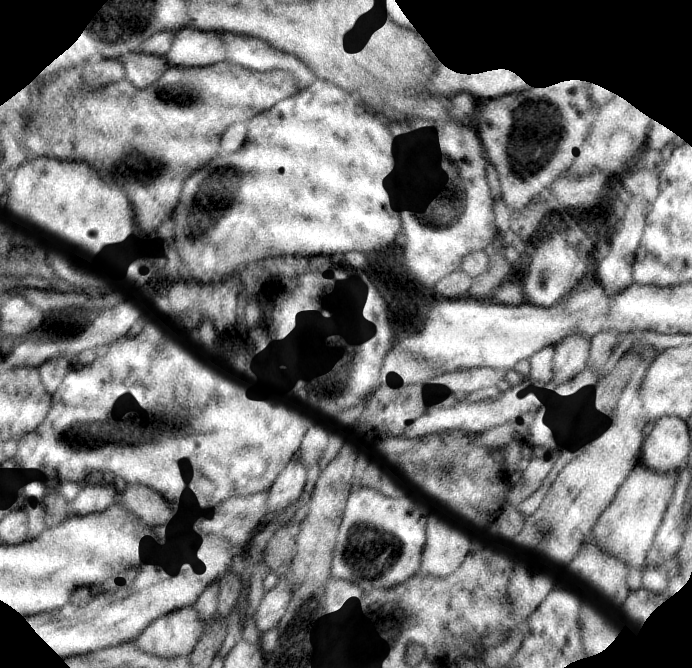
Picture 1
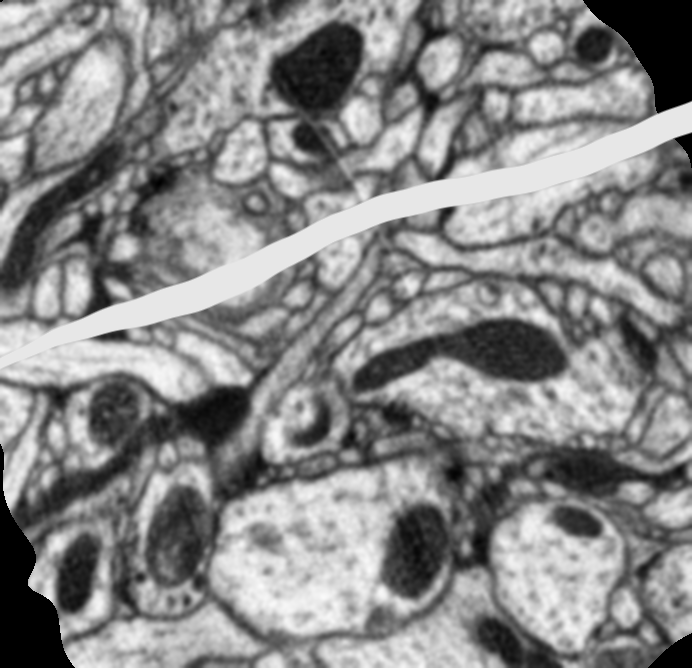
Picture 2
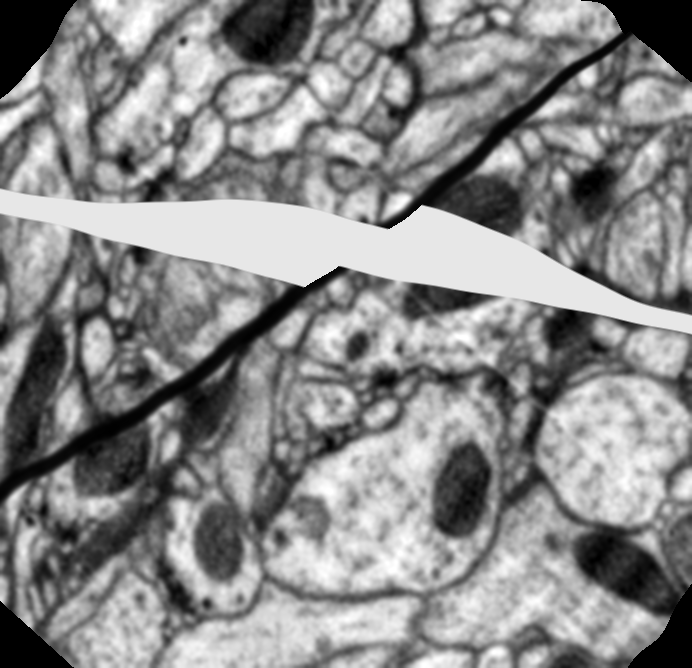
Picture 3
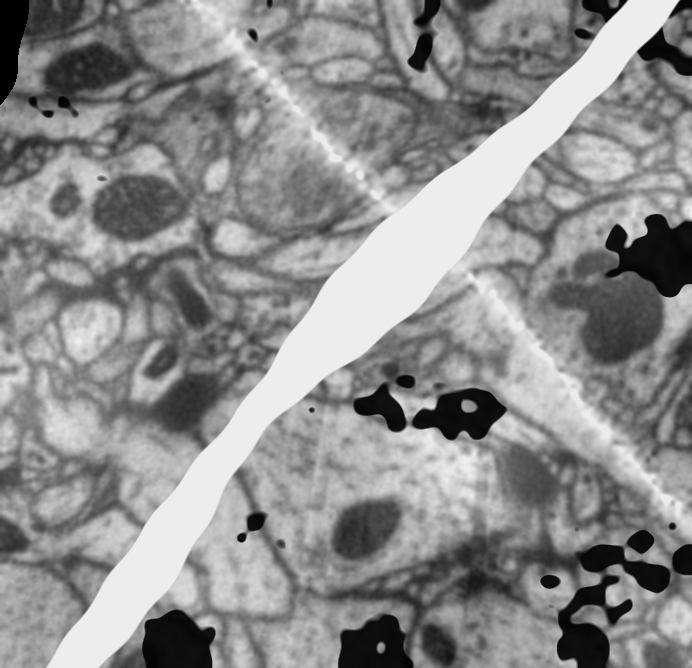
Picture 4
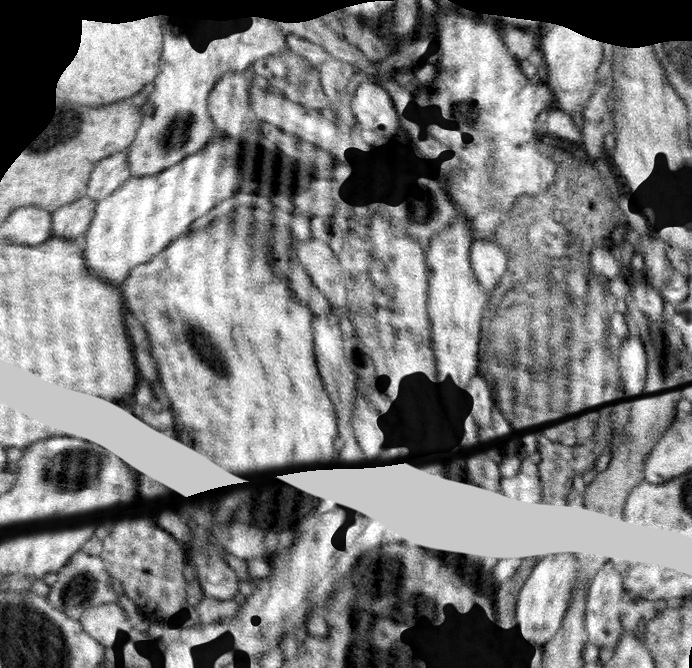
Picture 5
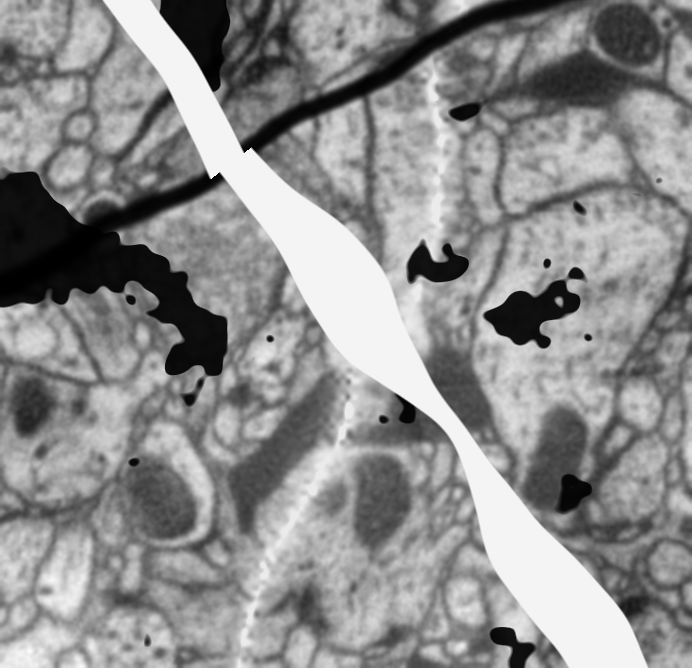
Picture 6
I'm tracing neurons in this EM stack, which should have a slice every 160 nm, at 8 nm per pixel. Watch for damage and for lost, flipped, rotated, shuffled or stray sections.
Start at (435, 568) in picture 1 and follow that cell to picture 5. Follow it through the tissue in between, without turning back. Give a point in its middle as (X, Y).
(632, 363)

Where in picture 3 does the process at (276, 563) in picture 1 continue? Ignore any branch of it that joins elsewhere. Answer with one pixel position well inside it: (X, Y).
(384, 120)

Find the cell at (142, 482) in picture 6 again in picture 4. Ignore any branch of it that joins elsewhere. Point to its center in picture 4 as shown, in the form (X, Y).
(592, 156)

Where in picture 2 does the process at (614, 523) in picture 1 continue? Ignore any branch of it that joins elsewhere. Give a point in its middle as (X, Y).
(6, 160)

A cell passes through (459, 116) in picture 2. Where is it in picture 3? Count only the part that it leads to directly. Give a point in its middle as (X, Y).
(399, 91)

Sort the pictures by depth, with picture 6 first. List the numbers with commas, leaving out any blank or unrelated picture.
6, 5, 4, 3, 2, 1

